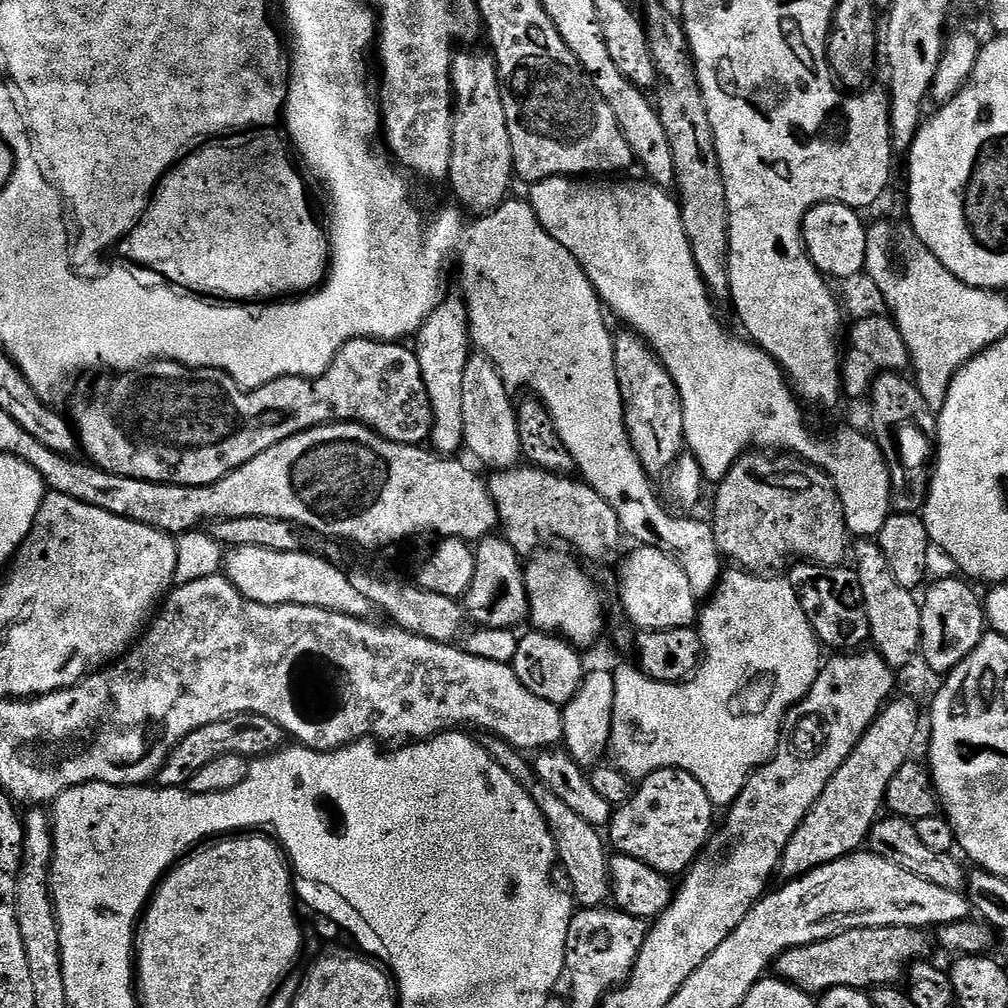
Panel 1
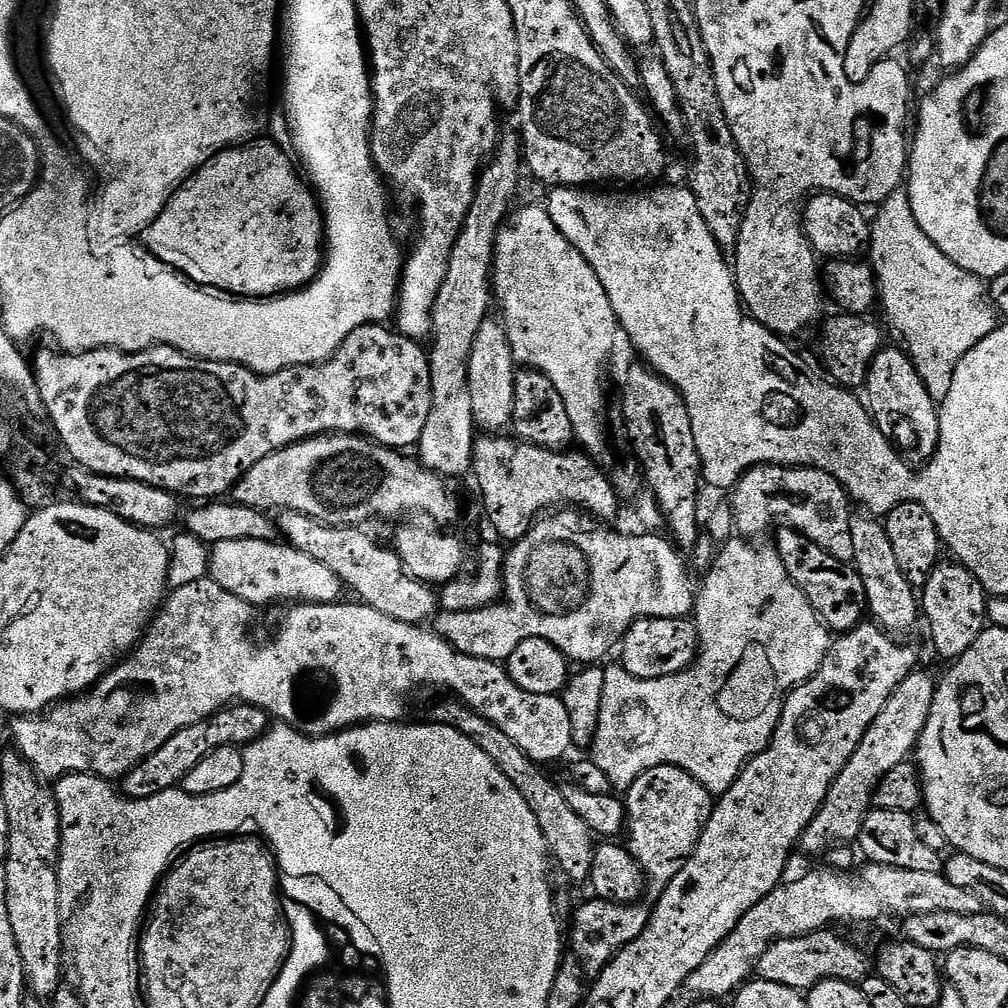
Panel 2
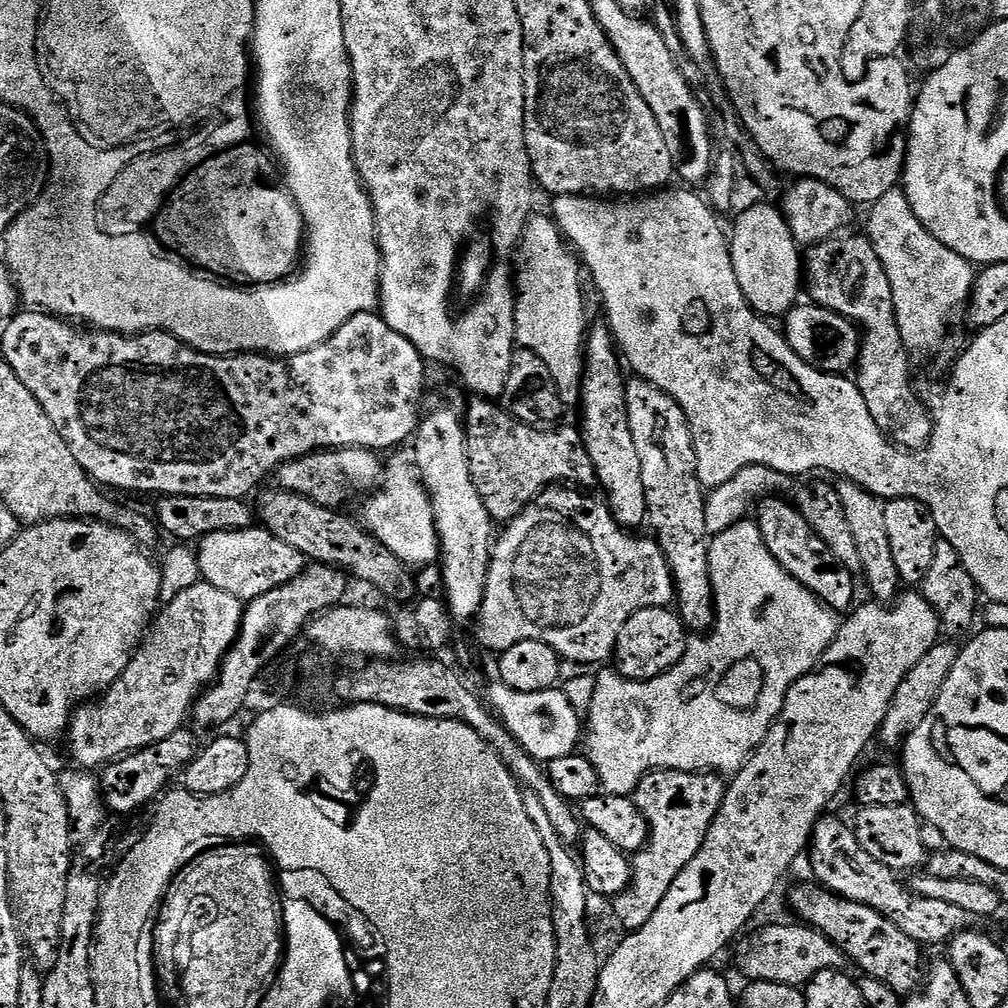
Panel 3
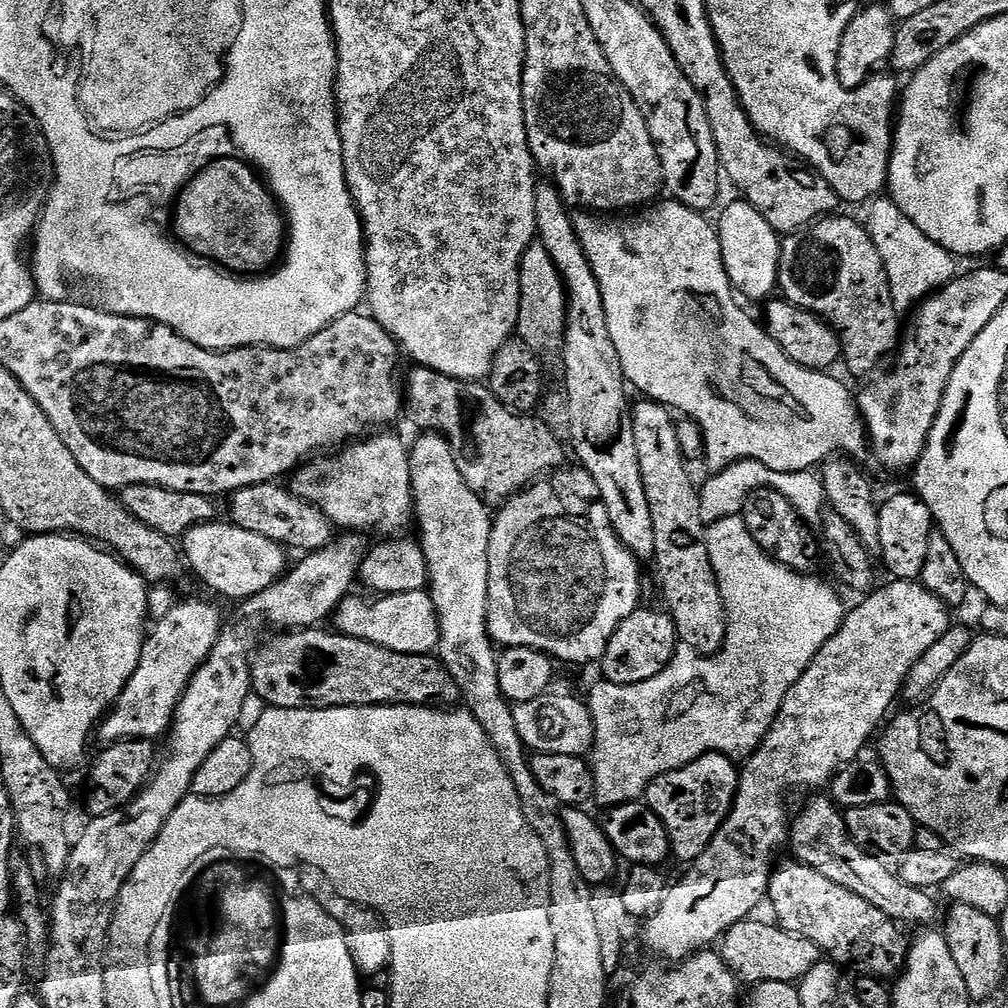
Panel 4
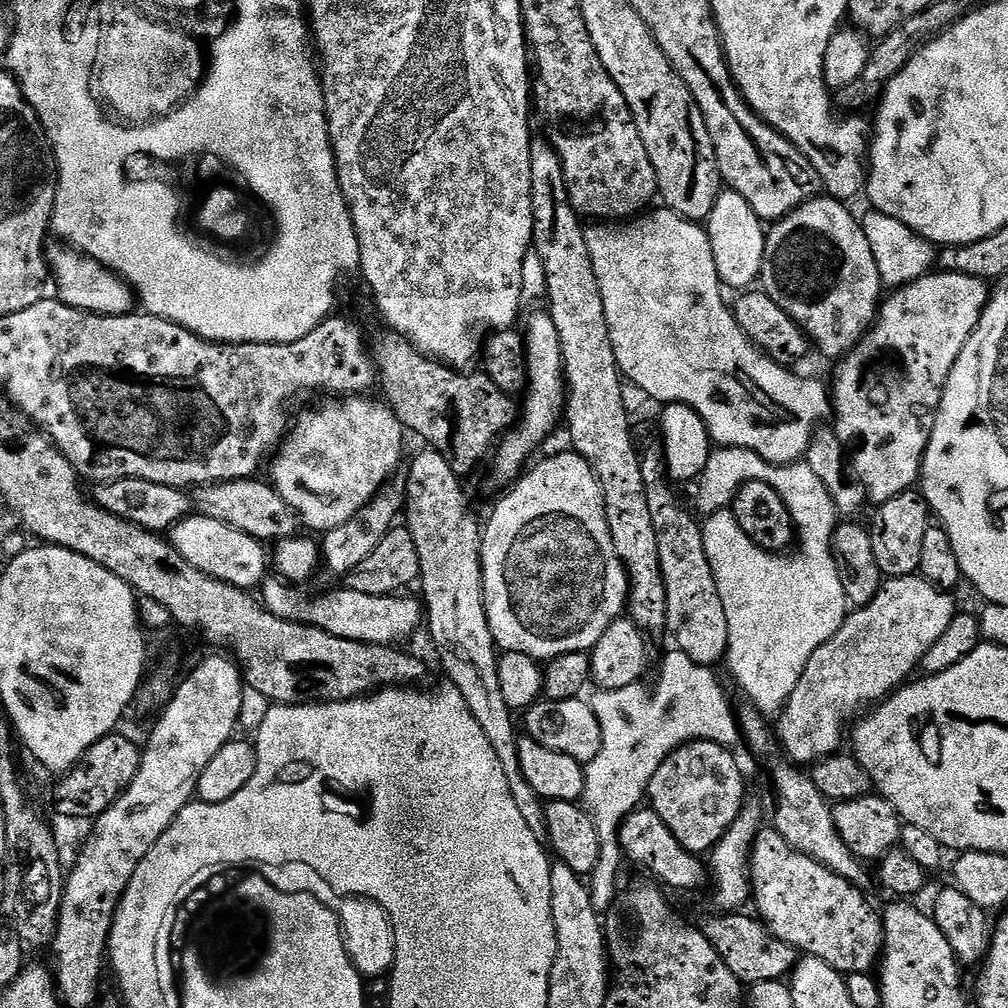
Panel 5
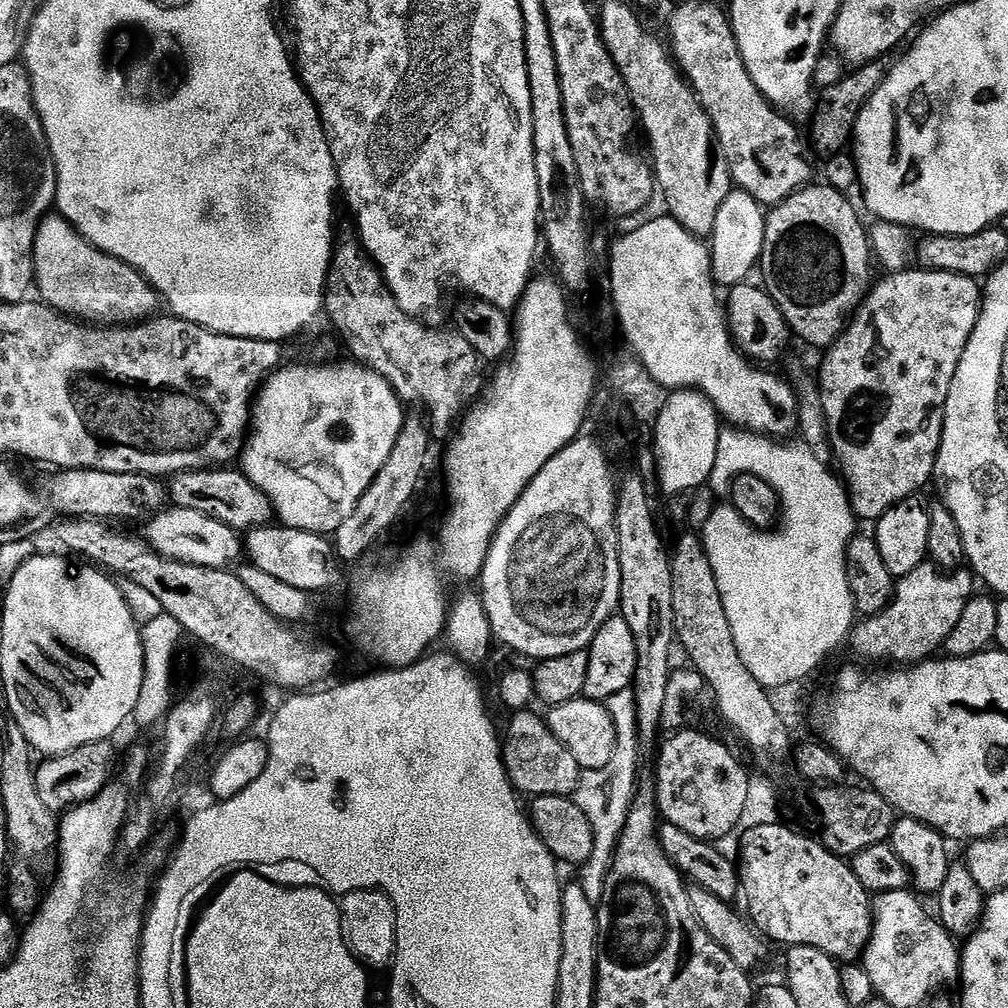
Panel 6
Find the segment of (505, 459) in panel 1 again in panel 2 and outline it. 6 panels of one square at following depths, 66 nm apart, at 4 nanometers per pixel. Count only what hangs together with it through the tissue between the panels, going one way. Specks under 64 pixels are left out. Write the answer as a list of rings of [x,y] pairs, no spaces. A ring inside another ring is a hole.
[[[492,318],[485,319],[476,334],[476,341],[468,359],[468,385],[472,399],[473,419],[481,429],[504,430],[504,427],[509,427],[516,374],[512,347],[508,344],[508,333],[505,332],[503,323],[496,321],[495,324]]]

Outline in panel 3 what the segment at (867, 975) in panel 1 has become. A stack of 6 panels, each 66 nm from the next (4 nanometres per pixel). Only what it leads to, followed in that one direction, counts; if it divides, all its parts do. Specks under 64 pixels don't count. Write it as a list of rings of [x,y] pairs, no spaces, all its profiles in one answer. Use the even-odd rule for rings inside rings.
[[[803,922],[796,924],[784,924],[768,927],[764,932],[764,952],[750,952],[744,960],[744,970],[748,976],[747,979],[757,983],[780,984],[790,986],[791,988],[800,988],[806,986],[822,970],[831,968],[840,970],[845,967],[846,957],[844,951],[838,947],[826,934],[822,934],[819,928],[813,928]]]

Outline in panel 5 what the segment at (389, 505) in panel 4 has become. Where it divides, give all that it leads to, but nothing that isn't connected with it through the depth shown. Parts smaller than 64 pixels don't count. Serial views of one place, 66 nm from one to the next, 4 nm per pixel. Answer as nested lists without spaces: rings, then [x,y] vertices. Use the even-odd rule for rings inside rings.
[[[345,396],[324,398],[317,408],[308,408],[300,417],[291,421],[279,448],[271,457],[272,478],[270,484],[285,500],[296,516],[316,531],[329,532],[334,526],[342,526],[362,506],[369,504],[389,483],[388,475],[400,464],[404,452],[406,429],[393,409],[383,403],[376,404],[372,396]]]

